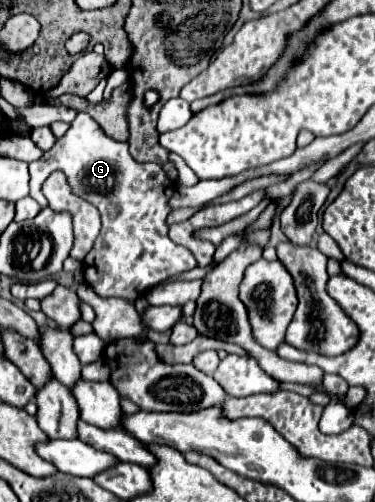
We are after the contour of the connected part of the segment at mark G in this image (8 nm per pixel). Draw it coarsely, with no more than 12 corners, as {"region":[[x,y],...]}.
{"region":[[85,112],[29,164],[31,196],[67,174],[101,212],[83,262],[99,296],[135,300],[197,266],[171,242],[175,182]]}

